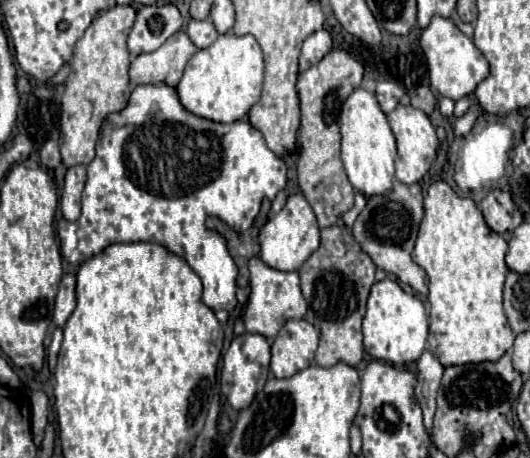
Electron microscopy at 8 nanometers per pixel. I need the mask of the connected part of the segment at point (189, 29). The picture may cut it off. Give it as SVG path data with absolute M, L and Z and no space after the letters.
M206 18L206 20L190 20L190 24L186 26L186 34L192 38L192 42L198 48L208 48L218 38L218 32L216 32L210 18Z

